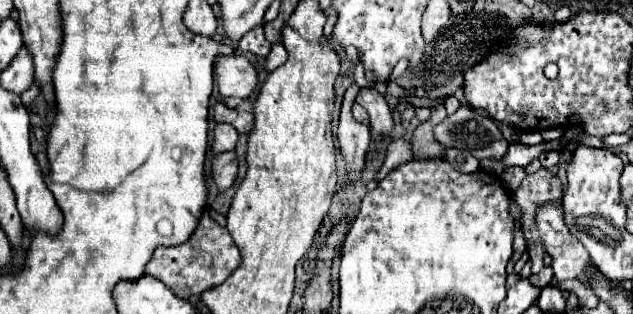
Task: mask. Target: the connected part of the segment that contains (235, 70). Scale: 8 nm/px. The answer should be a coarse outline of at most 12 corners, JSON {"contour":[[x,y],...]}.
{"contour":[[243,55],[215,61],[223,97],[251,97],[257,69]]}

